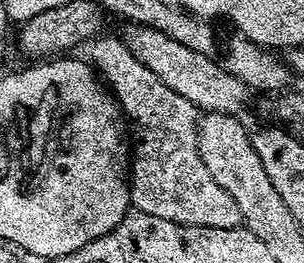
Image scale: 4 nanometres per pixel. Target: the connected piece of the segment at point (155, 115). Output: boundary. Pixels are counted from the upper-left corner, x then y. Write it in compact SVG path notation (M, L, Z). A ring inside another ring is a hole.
M100 36L90 42L89 61L115 100L119 102L126 124L129 126L129 137L133 142L133 152L129 157L131 205L140 213L157 215L157 219L169 219L182 225L240 228L243 225L243 216L237 203L233 203L233 195L229 195L225 187L217 187L217 179L213 179L213 175L209 175L209 170L205 168L205 163L201 163L199 154L200 110L189 99L182 98L176 91L170 90L149 67L141 63L141 60L137 59L133 51L123 42L122 36L107 36Z

